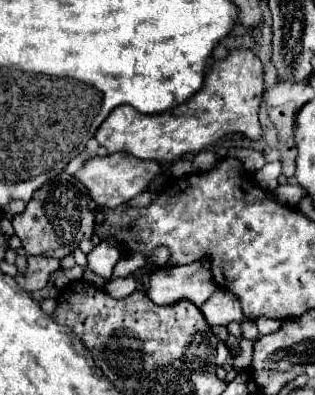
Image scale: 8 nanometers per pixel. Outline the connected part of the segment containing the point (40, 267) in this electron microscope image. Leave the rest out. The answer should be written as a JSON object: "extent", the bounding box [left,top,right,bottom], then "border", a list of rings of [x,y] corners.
{"extent":[16,256,60,292],"border":[[[30,256],[28,258],[28,272],[26,274],[18,274],[16,282],[26,290],[26,292],[36,292],[42,290],[48,284],[48,278],[54,270],[60,268],[60,260],[58,258],[38,258],[38,256]]]}

